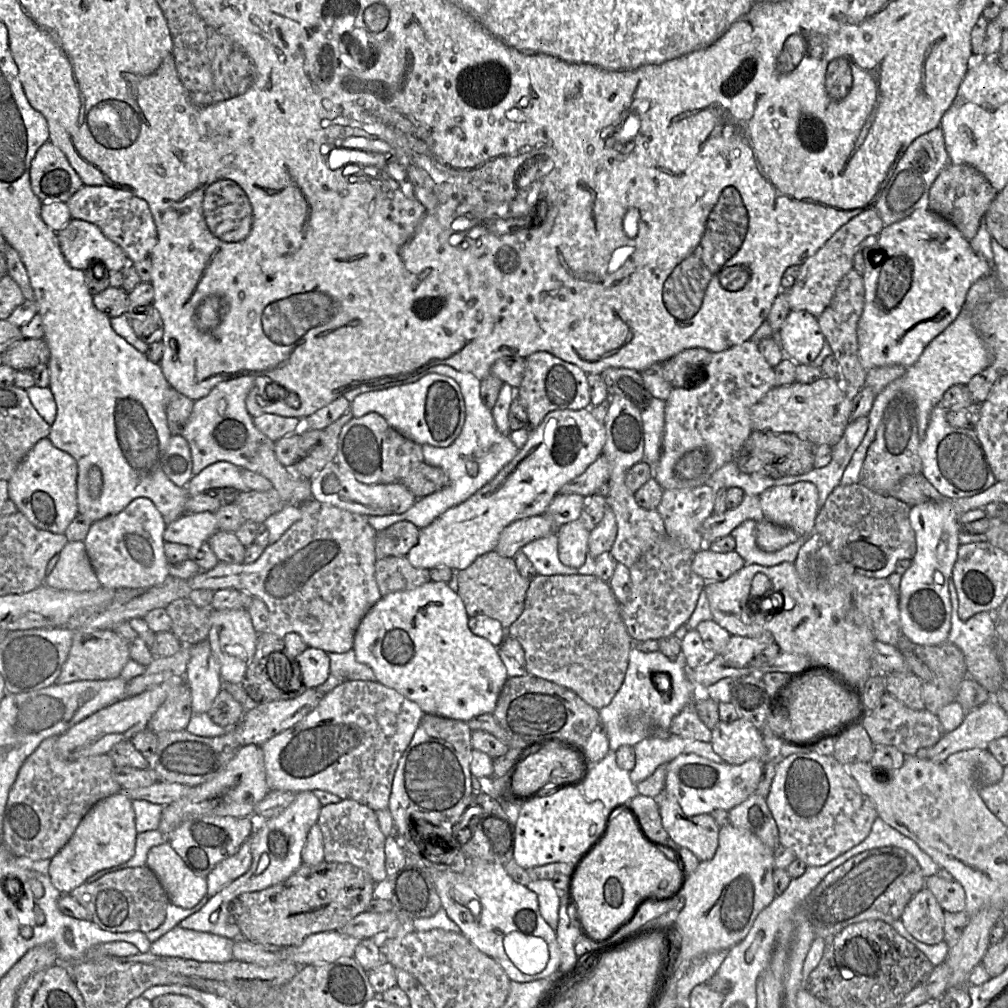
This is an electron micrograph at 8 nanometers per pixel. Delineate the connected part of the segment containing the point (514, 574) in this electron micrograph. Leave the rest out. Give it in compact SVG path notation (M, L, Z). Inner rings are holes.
M491 551L478 557L468 568L455 572L457 593L463 600L470 618L487 616L498 620L504 629L508 629L523 612L531 580L521 576L513 558L503 557L497 551Z

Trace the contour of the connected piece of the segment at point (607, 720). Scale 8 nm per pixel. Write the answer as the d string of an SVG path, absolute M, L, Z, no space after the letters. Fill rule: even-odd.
M632 647L629 653L628 667L624 682L611 703L599 711L600 722L605 726L610 750L616 751L623 745L635 746L642 740L651 737L647 731L634 731L628 727L627 717L632 713L645 713L650 716L658 727L657 731L669 731L671 722L686 705L695 702L697 686L687 676L685 672L686 660L680 651L676 660L671 661L660 650L645 653ZM666 671L671 671L675 675L676 689L673 699L668 696L669 691L664 687L671 688L671 680Z

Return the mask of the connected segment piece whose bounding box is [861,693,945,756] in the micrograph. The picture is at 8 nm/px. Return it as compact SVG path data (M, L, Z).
M885 693L875 709L861 720L875 747L894 746L905 756L915 755L921 748L934 746L945 734L935 714L927 709L913 710L905 706L889 693Z

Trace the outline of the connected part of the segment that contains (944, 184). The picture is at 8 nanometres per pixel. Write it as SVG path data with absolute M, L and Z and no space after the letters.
M950 163L930 187L928 208L948 220L969 242L976 235L997 193L989 181L972 166Z

